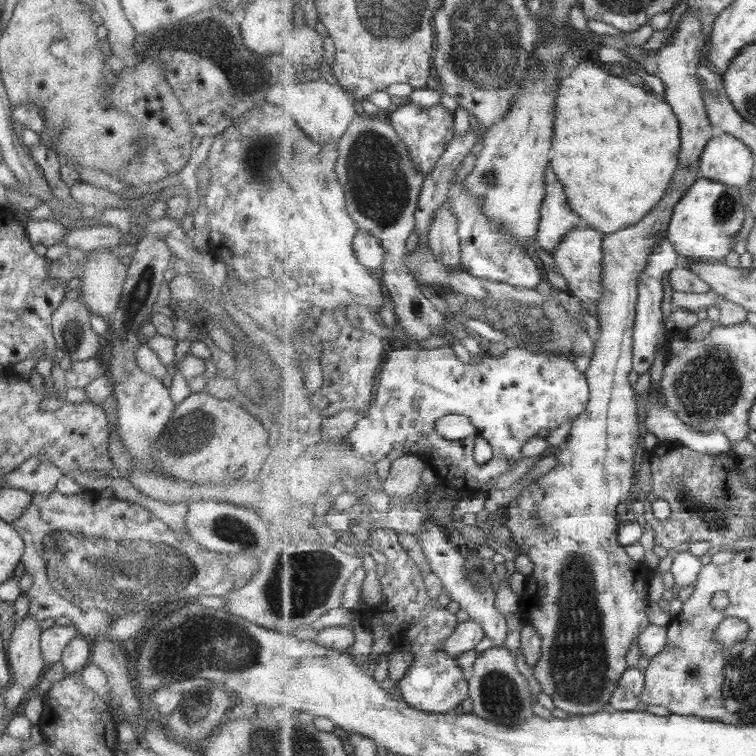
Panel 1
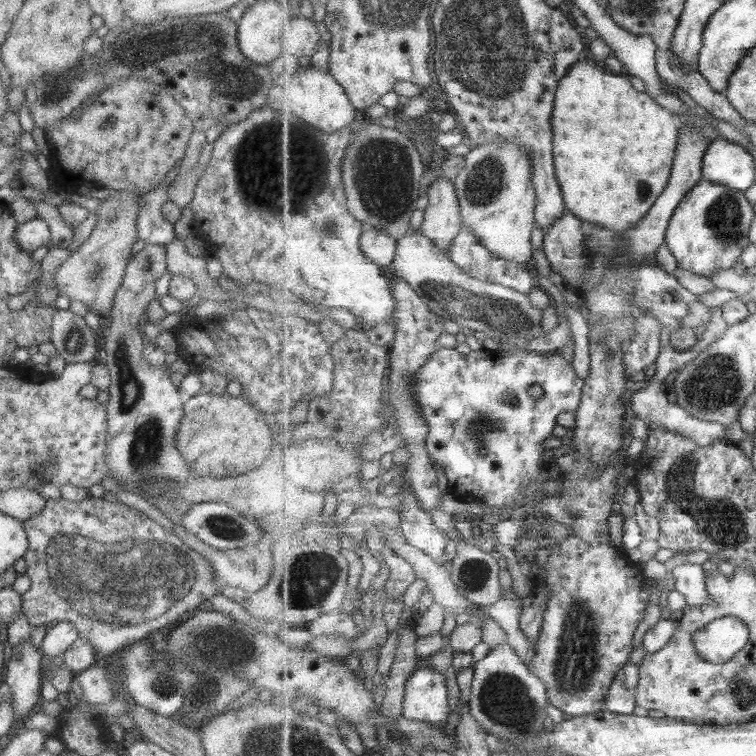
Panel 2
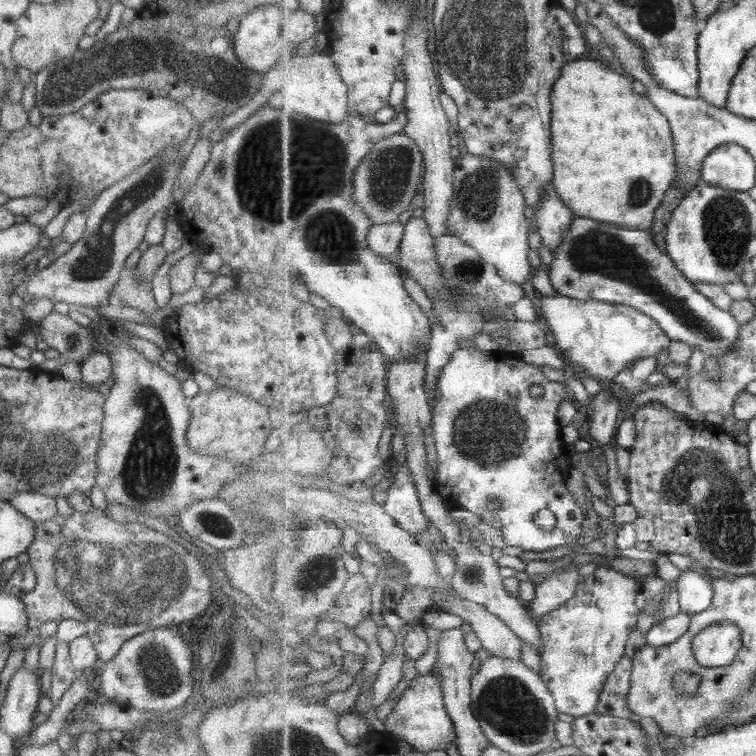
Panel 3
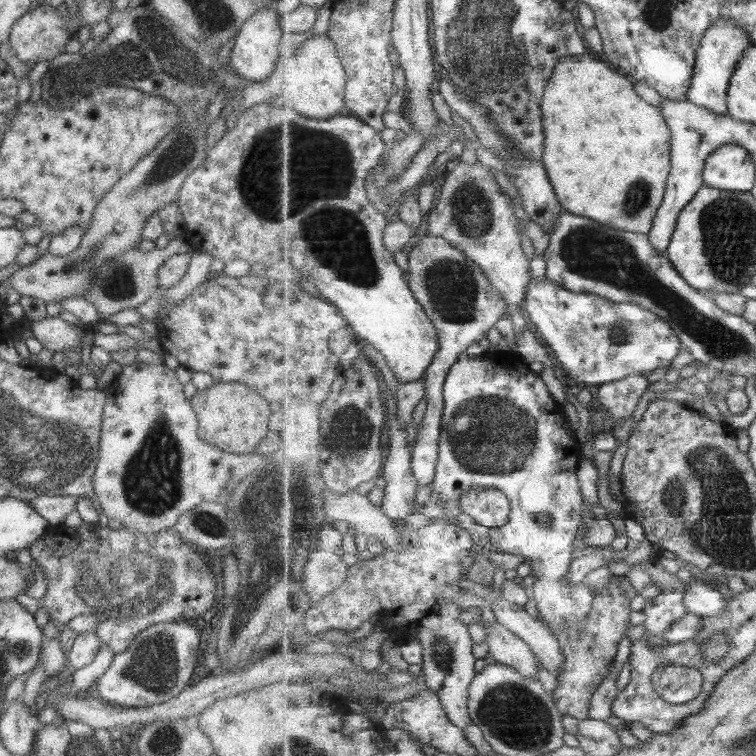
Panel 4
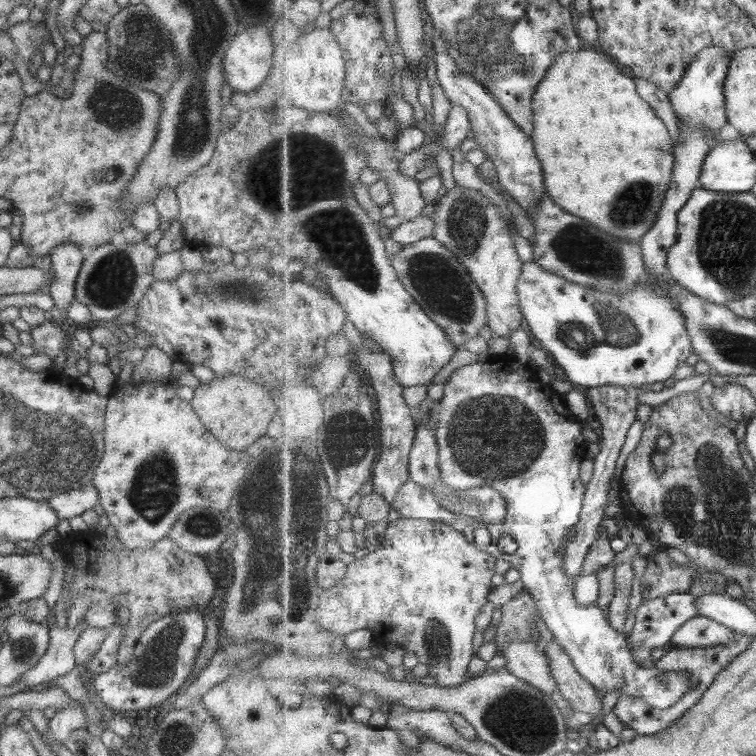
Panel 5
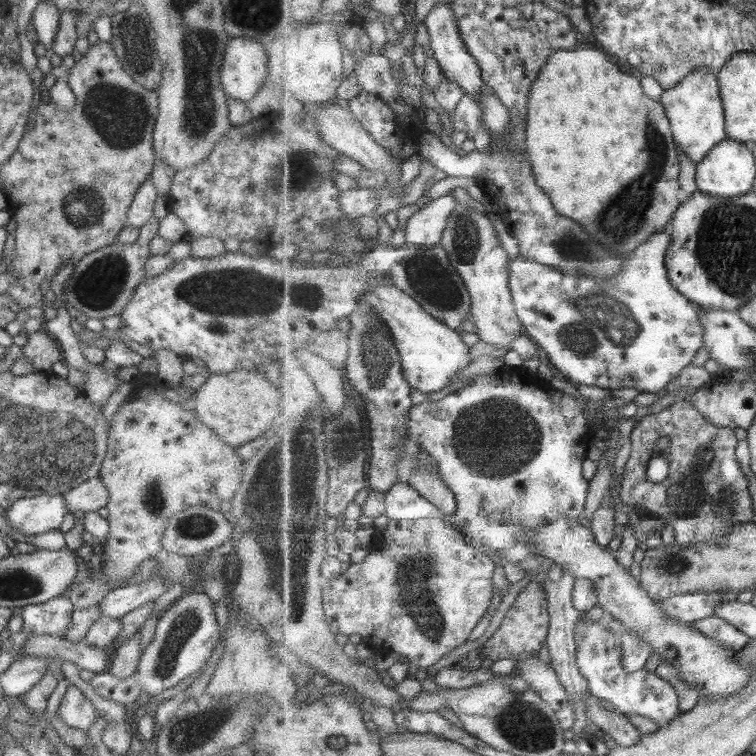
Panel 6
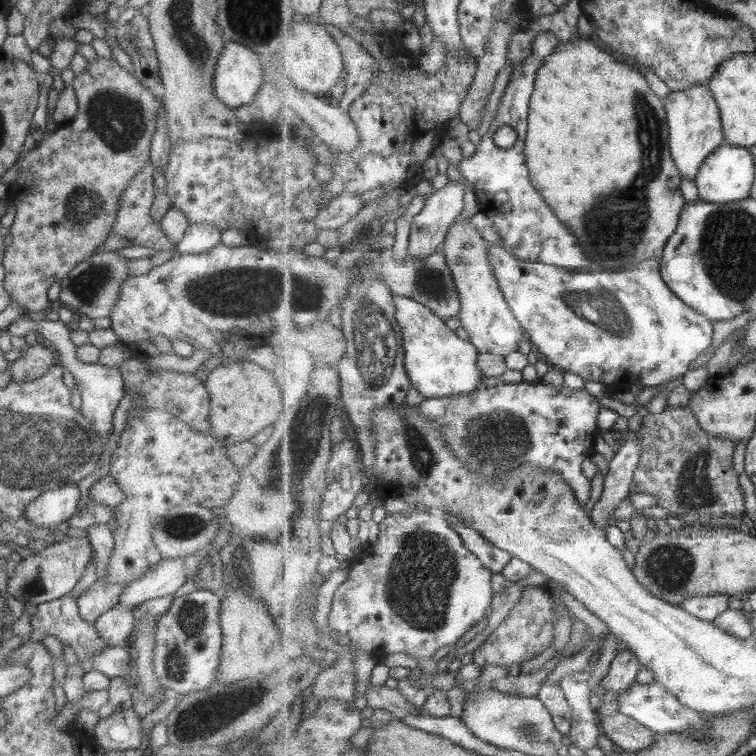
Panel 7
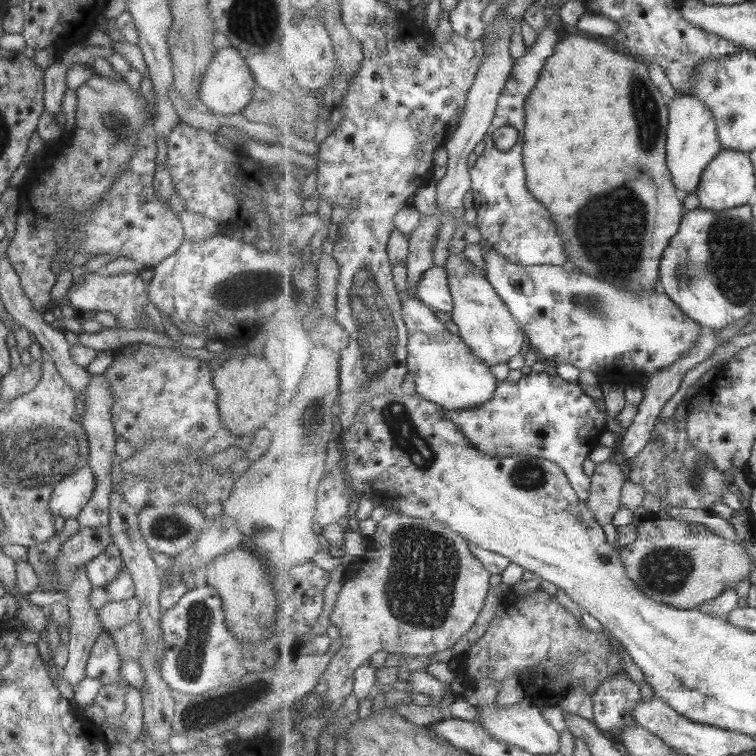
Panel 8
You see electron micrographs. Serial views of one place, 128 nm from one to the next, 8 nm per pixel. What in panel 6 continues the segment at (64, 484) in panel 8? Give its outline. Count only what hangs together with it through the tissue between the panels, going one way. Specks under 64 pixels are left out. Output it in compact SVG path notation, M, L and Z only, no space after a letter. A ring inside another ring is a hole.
M41 494L34 497L18 498L4 509L4 519L6 523L21 534L33 536L48 530L58 530L63 515L67 513L64 507L63 494Z

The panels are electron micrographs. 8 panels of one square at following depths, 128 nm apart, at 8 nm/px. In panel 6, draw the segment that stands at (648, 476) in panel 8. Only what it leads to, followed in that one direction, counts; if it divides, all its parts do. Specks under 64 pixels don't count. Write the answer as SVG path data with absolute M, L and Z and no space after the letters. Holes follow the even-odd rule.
M684 396L682 399L675 401L672 405L669 405L666 409L663 409L658 413L652 412L650 415L643 416L631 432L631 442L632 453L630 454L630 459L628 460L623 473L623 486L620 492L621 502L623 504L631 504L633 510L640 510L640 512L652 514L651 518L656 516L657 518L664 520L664 522L672 528L674 537L677 539L677 542L682 544L682 546L696 546L698 542L714 542L715 540L716 542L720 542L722 538L726 538L726 536L729 537L730 534L732 534L734 526L751 523L751 520L753 520L753 516L755 516L755 508L753 508L753 500L751 500L751 492L749 492L749 482L747 481L747 478L745 478L745 472L743 472L741 464L737 462L737 454L735 454L735 448L737 448L737 444L739 444L735 432L732 428L720 427L709 422L706 416L693 404L691 397ZM661 436L668 438L670 441L670 445L665 449L659 449L657 447L657 440L659 440ZM653 458L665 458L665 460L669 462L670 473L669 478L667 478L665 482L655 484L647 478L649 462L651 462Z

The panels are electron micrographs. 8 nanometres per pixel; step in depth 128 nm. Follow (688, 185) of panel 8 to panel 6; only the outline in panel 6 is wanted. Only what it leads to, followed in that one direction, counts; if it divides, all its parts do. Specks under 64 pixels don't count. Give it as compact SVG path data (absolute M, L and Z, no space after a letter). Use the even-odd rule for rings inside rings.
M709 68L695 71L680 84L666 90L661 102L672 122L672 132L677 144L695 165L699 164L720 142L728 139L724 99L721 98L721 83L718 73Z

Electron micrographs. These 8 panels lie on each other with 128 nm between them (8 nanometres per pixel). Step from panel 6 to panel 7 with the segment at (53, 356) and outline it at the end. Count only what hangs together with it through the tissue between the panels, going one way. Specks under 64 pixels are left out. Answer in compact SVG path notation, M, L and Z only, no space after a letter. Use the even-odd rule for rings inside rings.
M38 339L33 346L26 345L25 352L14 362L9 364L11 382L31 382L34 378L47 373L51 366L56 365L53 353Z

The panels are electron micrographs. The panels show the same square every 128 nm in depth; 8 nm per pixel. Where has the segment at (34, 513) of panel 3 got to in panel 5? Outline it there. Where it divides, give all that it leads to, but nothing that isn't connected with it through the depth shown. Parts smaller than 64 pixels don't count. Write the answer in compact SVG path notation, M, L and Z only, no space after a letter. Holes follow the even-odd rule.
M91 481L79 488L45 498L57 520L70 519L84 510L97 509L98 494Z

